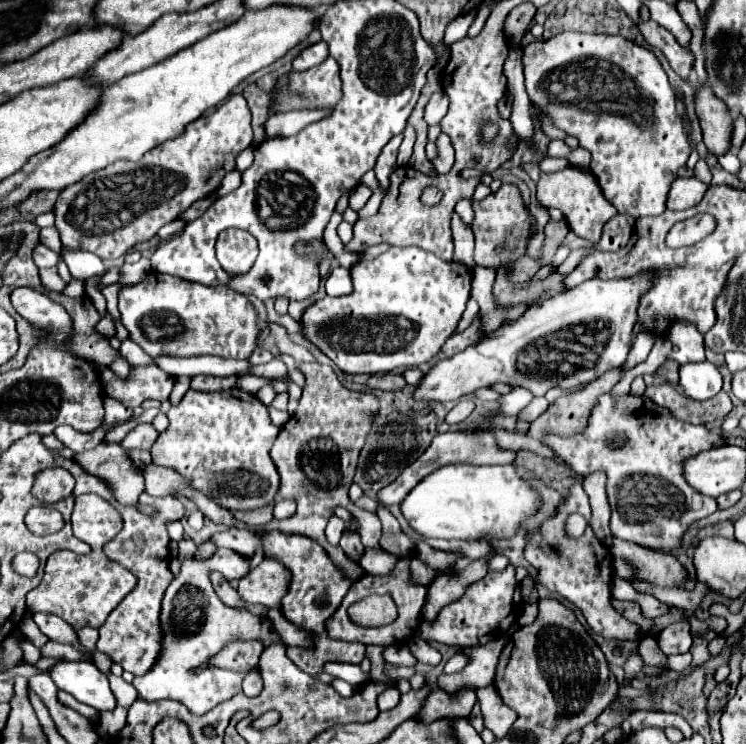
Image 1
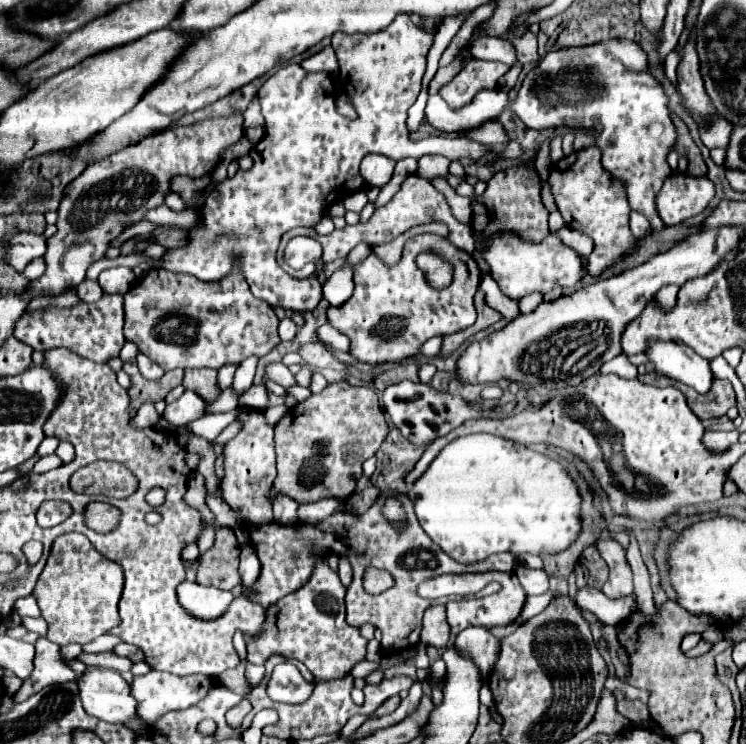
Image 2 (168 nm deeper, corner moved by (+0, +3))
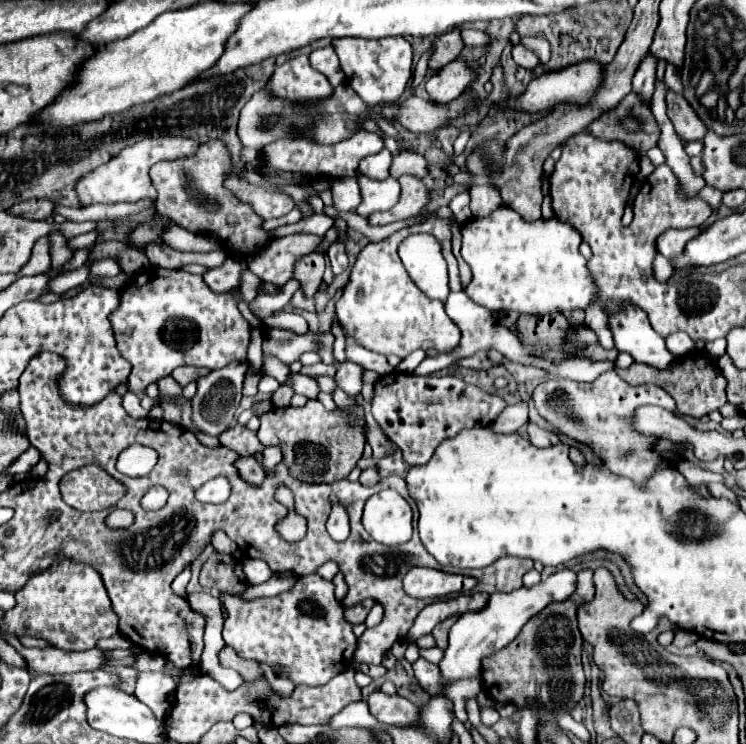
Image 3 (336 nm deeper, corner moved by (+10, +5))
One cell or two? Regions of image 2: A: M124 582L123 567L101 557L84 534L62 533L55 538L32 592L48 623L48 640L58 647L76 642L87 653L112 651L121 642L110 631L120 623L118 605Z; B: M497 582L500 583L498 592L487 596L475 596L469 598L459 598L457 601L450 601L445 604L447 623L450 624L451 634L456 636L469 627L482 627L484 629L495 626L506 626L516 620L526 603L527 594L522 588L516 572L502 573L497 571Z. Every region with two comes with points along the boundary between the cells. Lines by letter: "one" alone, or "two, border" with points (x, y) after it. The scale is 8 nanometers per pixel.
A: two, border (109, 632), (91, 639), (82, 645)
B: one

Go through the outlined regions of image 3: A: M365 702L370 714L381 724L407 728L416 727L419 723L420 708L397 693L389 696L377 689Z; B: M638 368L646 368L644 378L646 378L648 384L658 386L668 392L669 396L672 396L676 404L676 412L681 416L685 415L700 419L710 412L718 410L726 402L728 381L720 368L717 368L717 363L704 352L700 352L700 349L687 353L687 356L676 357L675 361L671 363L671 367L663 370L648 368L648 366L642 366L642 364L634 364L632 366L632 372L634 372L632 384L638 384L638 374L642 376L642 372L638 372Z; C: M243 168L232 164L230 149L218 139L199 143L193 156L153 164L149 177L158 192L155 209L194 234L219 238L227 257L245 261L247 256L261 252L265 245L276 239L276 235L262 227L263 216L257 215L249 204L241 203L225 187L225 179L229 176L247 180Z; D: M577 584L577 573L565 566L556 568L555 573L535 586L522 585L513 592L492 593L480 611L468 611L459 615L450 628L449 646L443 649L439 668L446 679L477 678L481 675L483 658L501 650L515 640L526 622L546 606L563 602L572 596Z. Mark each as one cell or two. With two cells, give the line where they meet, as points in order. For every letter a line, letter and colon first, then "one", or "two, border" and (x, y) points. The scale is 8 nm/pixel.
A: one
B: one
C: one
D: one

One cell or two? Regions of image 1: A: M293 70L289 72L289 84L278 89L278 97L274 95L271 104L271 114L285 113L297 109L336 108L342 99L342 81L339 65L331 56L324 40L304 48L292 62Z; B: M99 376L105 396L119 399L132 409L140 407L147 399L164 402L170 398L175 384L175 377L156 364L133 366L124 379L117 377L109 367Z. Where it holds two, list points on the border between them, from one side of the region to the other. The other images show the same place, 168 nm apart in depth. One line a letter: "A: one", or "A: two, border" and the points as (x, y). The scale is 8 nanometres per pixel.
A: two, border (330, 56), (306, 70), (292, 70)
B: one

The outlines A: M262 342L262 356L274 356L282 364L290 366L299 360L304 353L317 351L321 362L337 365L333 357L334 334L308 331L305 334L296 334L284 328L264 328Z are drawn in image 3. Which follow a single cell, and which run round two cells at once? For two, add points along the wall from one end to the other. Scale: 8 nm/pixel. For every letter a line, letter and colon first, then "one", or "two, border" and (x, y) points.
A: one

